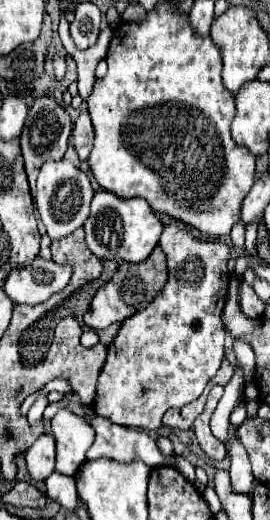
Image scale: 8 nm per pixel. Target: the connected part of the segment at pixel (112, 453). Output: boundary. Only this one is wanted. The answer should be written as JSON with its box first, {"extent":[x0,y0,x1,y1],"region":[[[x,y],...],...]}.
{"extent":[84,409,178,467],"region":[[[88,409],[88,415],[84,417],[86,423],[96,431],[96,439],[92,443],[92,447],[88,449],[86,457],[88,459],[102,459],[102,457],[108,457],[108,459],[114,459],[114,461],[120,461],[120,463],[132,463],[136,459],[144,461],[148,467],[160,467],[160,465],[176,465],[176,459],[178,455],[172,453],[172,455],[164,455],[158,447],[156,447],[156,441],[142,429],[128,429],[126,425],[116,425],[114,421],[108,421],[106,417],[100,417],[94,409]]]}

